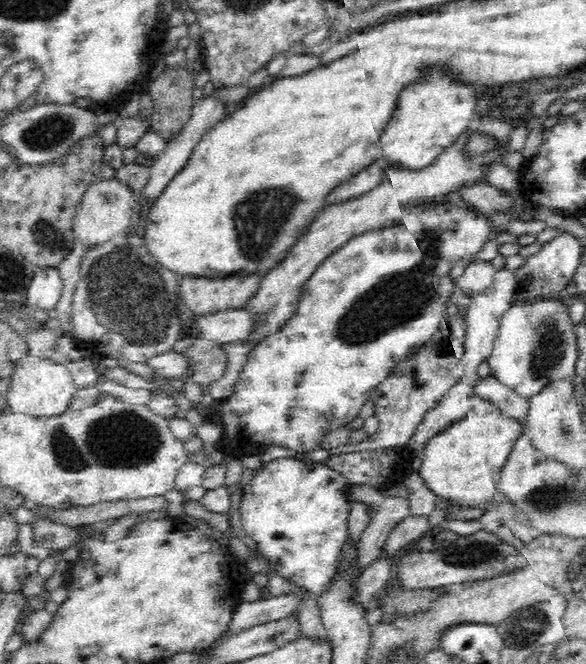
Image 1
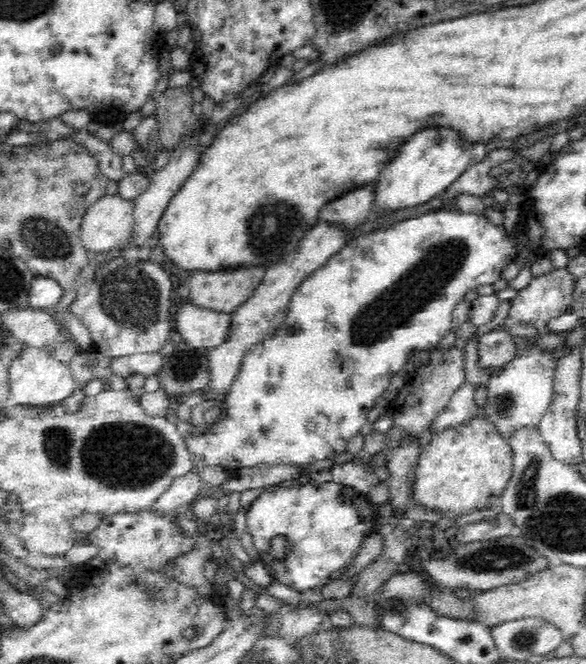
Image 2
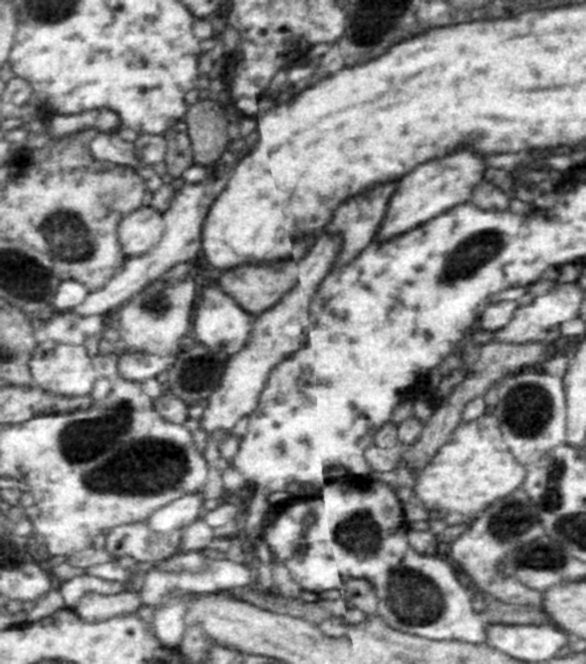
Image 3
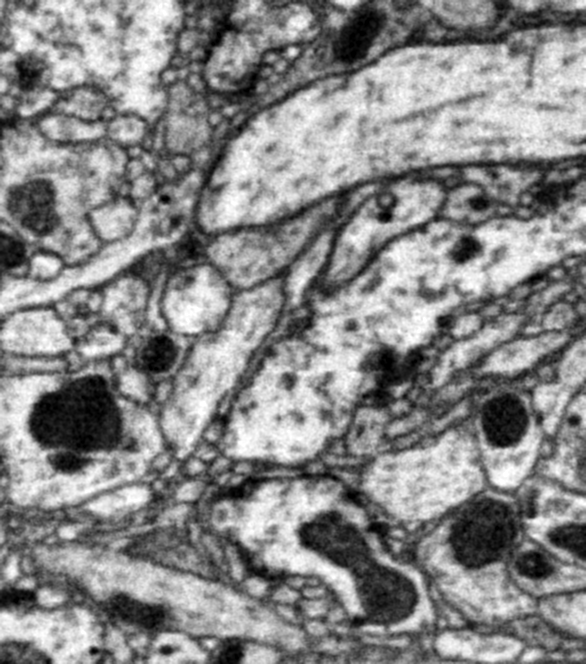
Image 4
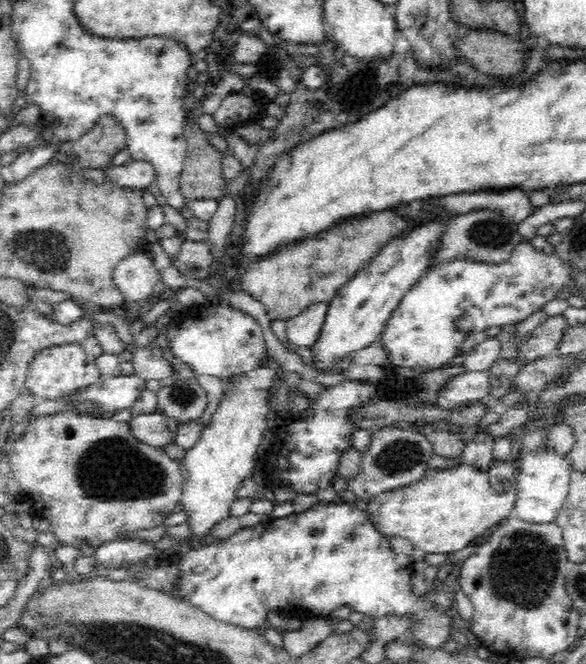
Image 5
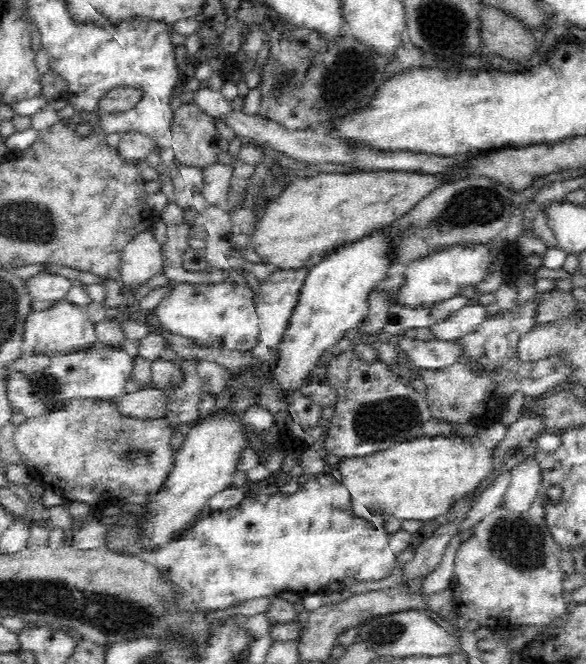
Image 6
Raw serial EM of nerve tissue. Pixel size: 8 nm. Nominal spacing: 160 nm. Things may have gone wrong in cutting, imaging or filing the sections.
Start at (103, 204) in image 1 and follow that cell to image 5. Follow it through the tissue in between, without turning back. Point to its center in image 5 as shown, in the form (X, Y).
(136, 277)

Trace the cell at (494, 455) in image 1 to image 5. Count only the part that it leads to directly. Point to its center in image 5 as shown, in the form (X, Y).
(444, 512)

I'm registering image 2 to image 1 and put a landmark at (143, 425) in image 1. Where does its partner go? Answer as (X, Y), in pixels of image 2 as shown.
(144, 431)

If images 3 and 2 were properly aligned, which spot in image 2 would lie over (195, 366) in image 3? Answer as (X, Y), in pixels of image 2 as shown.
(169, 360)

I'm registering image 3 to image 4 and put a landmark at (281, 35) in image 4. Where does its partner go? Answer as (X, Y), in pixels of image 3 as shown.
(293, 35)

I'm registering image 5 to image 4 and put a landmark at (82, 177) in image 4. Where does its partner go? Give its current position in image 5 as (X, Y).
(102, 224)

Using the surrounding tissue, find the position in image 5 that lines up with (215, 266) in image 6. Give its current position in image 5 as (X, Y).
(213, 289)

